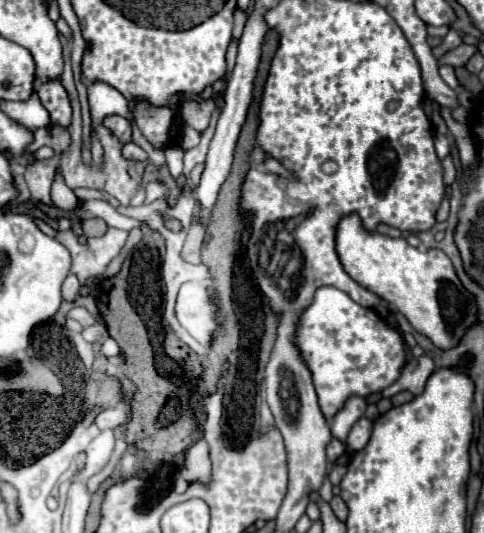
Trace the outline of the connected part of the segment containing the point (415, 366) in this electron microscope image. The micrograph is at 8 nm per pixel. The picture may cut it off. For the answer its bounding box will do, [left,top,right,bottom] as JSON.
[383,355,435,397]

